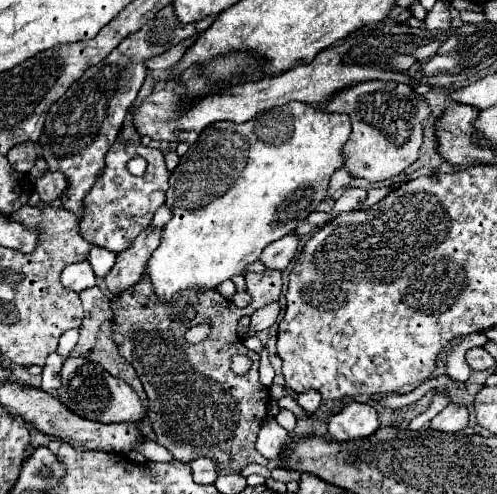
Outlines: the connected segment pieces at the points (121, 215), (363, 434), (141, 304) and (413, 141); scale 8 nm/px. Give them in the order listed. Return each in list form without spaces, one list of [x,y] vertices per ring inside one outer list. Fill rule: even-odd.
[[[151,74],[145,78],[145,84],[139,90],[139,96],[135,98],[135,102],[131,104],[123,128],[117,136],[117,140],[113,142],[113,148],[109,148],[107,156],[105,156],[105,172],[101,174],[101,180],[97,180],[97,184],[93,186],[93,190],[87,194],[85,198],[85,214],[79,220],[79,228],[81,234],[85,236],[87,242],[107,248],[115,254],[127,250],[133,240],[139,236],[141,230],[145,230],[155,214],[155,210],[165,202],[165,190],[167,190],[167,180],[169,180],[169,170],[165,166],[165,158],[159,150],[143,146],[139,140],[139,132],[133,128],[133,110],[137,106],[141,106],[141,102],[153,92],[153,78]],[[133,156],[143,156],[147,160],[147,170],[143,176],[133,176],[127,172],[127,162]]]
[[[351,402],[329,422],[329,434],[337,442],[369,438],[379,428],[377,410],[369,404]]]
[[[267,270],[265,274],[249,274],[251,304],[245,308],[231,306],[231,302],[225,300],[217,290],[201,294],[197,308],[197,296],[189,292],[189,300],[185,304],[193,308],[195,298],[195,310],[199,318],[195,316],[187,324],[181,320],[173,320],[175,308],[153,296],[153,288],[147,278],[129,288],[129,292],[117,296],[117,300],[113,300],[113,338],[119,346],[121,356],[133,364],[135,372],[143,382],[149,400],[147,416],[151,420],[155,440],[165,446],[173,458],[185,462],[209,458],[217,464],[219,476],[225,472],[241,474],[241,470],[249,464],[263,464],[269,468],[273,466],[273,462],[263,458],[255,448],[257,432],[269,414],[267,408],[271,396],[269,390],[263,388],[263,384],[259,382],[259,356],[245,348],[243,340],[237,336],[237,326],[233,322],[241,320],[243,316],[251,316],[257,308],[269,302],[279,300],[279,294],[279,270]],[[205,320],[213,324],[211,334],[199,344],[185,342],[183,332],[189,326],[195,326],[197,322]],[[235,354],[245,354],[253,360],[251,370],[243,376],[231,370],[231,358]]]
[[[369,80],[331,96],[325,112],[341,112],[351,118],[351,136],[345,142],[343,168],[353,178],[381,182],[397,176],[419,158],[423,144],[423,120],[431,116],[431,106],[409,84]]]

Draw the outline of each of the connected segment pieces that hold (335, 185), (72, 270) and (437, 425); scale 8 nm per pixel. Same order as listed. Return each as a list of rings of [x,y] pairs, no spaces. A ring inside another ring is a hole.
[[[339,168],[333,176],[331,176],[331,180],[329,180],[329,186],[327,186],[327,192],[325,192],[325,200],[329,200],[339,188],[345,188],[345,186],[349,186],[351,184],[351,176],[343,170],[343,168]]]
[[[87,260],[71,264],[61,272],[61,284],[73,292],[83,292],[87,288],[93,288],[95,282],[97,282],[95,272]]]
[[[449,404],[443,412],[439,412],[433,420],[431,420],[431,430],[439,430],[439,432],[461,432],[467,426],[469,420],[469,412],[463,404]]]

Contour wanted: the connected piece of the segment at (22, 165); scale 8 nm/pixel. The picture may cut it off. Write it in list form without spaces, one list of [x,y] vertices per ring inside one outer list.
[[[23,142],[23,144],[17,144],[15,148],[11,148],[11,150],[9,150],[7,160],[9,160],[9,164],[11,164],[17,172],[27,174],[27,172],[35,166],[35,160],[37,160],[35,144],[33,144],[33,142]]]

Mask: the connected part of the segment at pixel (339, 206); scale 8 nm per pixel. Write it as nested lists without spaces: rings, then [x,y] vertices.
[[[347,188],[337,200],[335,200],[335,206],[331,210],[333,216],[341,214],[341,212],[351,212],[351,210],[359,210],[363,206],[367,198],[367,190],[363,188]]]

